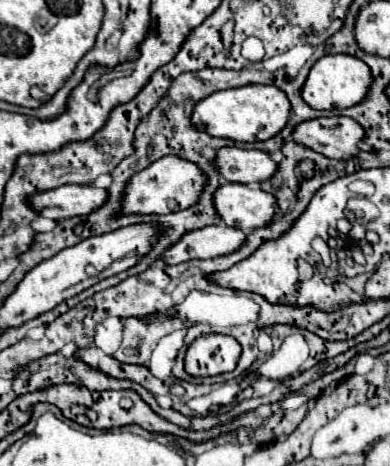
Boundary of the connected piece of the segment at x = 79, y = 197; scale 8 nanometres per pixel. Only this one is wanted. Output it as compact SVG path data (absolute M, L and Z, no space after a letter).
M61 185L31 197L33 209L49 219L69 219L89 215L107 201L107 191L91 185Z

